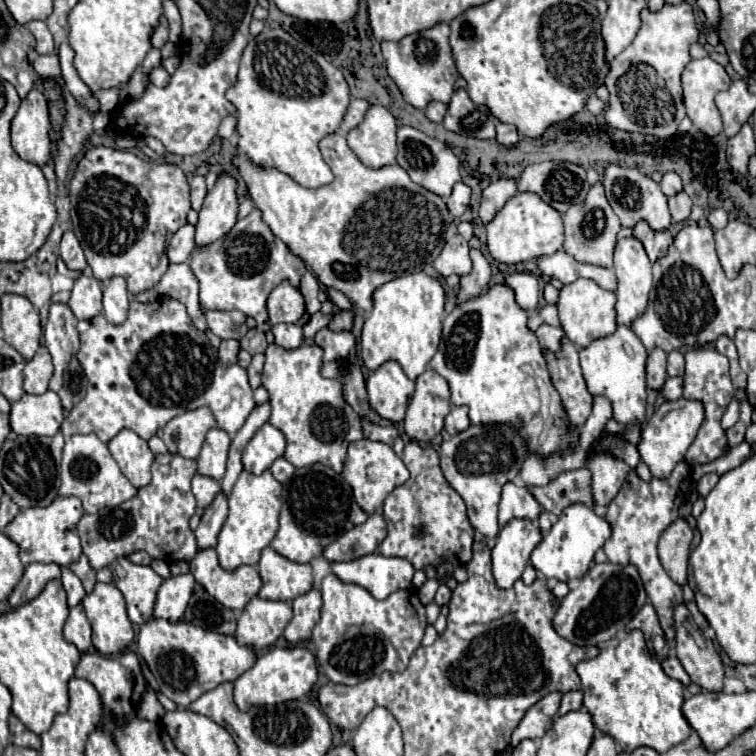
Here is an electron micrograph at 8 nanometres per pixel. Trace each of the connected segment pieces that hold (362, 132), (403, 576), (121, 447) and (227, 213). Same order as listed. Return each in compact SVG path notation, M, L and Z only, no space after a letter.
M371 106L361 126L347 134L349 148L369 168L383 168L395 162L397 124L393 114L383 106Z
M375 552L351 562L333 562L331 568L343 582L363 586L377 600L387 598L391 592L413 588L415 568L405 558L385 558Z
M129 428L121 430L109 442L109 450L133 486L143 488L151 482L151 464L155 456L149 450L147 440L143 440L137 432Z
M221 176L217 178L217 186L213 188L213 192L207 194L203 208L199 212L199 222L195 226L195 244L197 246L209 246L213 244L217 238L223 238L235 224L237 220L237 182L231 176Z

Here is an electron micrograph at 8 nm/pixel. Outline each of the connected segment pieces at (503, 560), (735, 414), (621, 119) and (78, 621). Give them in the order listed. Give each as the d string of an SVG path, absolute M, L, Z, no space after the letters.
M513 518L501 528L491 552L493 576L499 588L511 588L521 578L529 556L541 538L539 524L529 518Z
M733 398L727 407L727 410L724 412L721 419L721 426L724 430L734 426L737 422L739 418L739 404L739 401L736 398Z
M683 2L679 6L669 6L665 4L661 10L653 12L645 6L641 10L641 28L631 42L629 48L625 48L609 68L609 74L605 78L605 86L609 88L609 102L605 106L605 120L625 132L641 132L641 134L651 134L659 138L673 136L677 132L679 122L685 118L685 104L683 104L683 92L681 92L681 72L689 64L689 46L697 42L699 32L695 26L693 18L693 8Z
M81 604L71 608L69 618L65 622L63 634L65 634L67 642L71 642L71 644L75 644L79 648L79 652L91 650L91 624L89 624Z

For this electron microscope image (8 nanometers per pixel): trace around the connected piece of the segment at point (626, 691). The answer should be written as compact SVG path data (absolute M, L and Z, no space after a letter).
M631 630L627 634L621 634L621 642L613 648L603 648L599 656L591 660L583 660L577 664L577 674L583 682L583 706L591 712L593 722L599 730L615 738L615 742L621 746L623 752L633 752L639 746L649 746L657 750L659 754L667 752L669 748L685 742L691 736L691 726L687 718L683 716L683 684L669 678L659 660L650 653L646 646L641 630Z

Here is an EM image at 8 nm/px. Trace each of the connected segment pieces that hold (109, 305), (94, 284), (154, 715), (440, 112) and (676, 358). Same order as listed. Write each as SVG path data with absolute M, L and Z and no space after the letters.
M113 276L103 288L103 310L105 318L111 324L121 324L127 318L129 310L129 292L127 282L121 276Z
M79 276L71 290L71 298L67 302L71 312L79 320L93 318L101 312L101 286L99 280L89 276Z
M147 688L147 692L141 698L141 706L137 710L137 716L145 718L145 720L161 720L163 714L165 714L165 708L159 704L153 688Z
M429 102L429 106L425 108L425 116L429 120L433 120L433 122L443 122L445 110L447 110L447 104L443 104L443 102Z
M673 350L667 354L667 376L683 376L685 362L683 354L679 350Z

